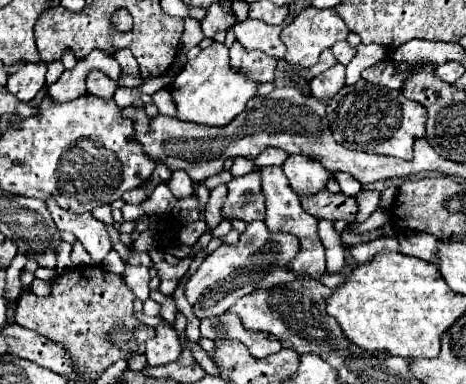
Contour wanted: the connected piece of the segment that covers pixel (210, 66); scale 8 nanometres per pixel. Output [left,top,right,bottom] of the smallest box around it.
[169,42,259,126]

